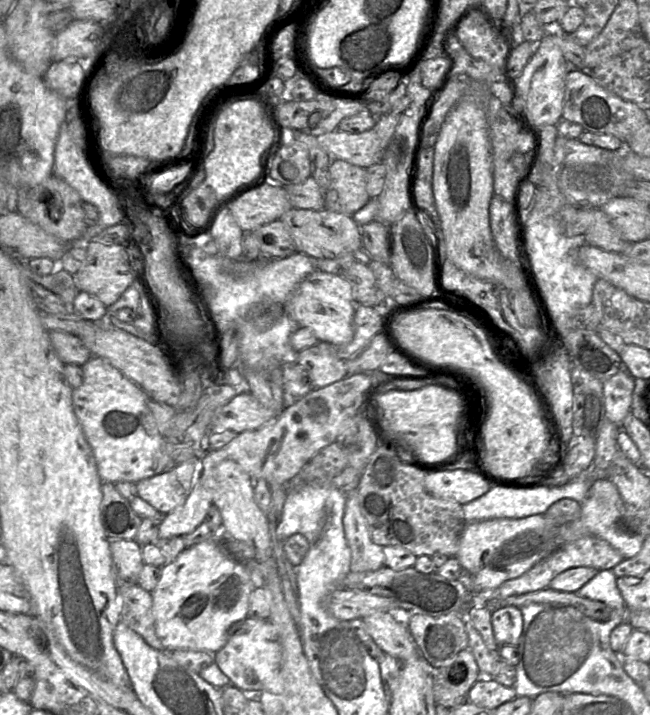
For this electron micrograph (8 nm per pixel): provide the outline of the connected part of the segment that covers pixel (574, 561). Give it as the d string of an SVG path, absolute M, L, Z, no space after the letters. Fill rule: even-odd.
M586 534L583 537L566 542L550 555L542 559L526 573L520 577L504 582L496 590L497 595L502 599L513 595L522 595L536 592L547 588L550 582L562 572L575 567L591 567L598 571L612 570L616 565L621 563L624 557L621 553L613 548L607 541L593 535Z

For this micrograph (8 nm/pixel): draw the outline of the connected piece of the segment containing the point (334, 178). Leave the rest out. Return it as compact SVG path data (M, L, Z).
M332 159L329 185L325 191L328 210L352 216L370 199L366 190L366 170L344 160Z

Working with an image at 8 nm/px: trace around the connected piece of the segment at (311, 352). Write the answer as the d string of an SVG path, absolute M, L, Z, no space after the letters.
M324 341L299 351L296 361L307 372L313 388L325 387L348 375L346 360L340 359L333 346Z

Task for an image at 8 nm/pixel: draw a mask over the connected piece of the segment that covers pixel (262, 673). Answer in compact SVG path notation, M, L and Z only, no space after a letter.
M247 616L229 630L227 643L214 653L214 661L236 688L254 691L283 691L280 674L282 645L276 627L269 619L254 619Z

